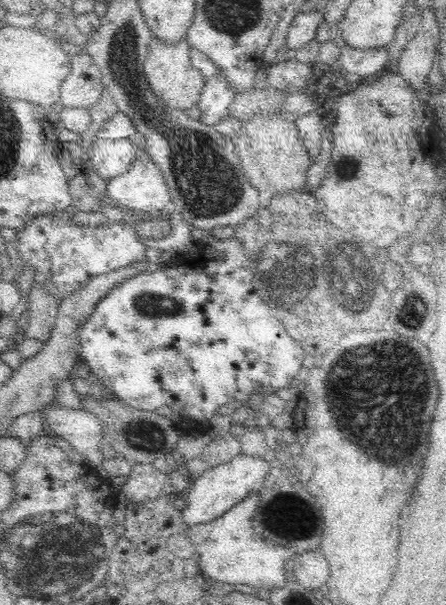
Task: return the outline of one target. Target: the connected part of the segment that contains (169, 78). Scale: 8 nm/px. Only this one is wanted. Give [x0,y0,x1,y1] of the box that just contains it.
[143,36,204,111]

